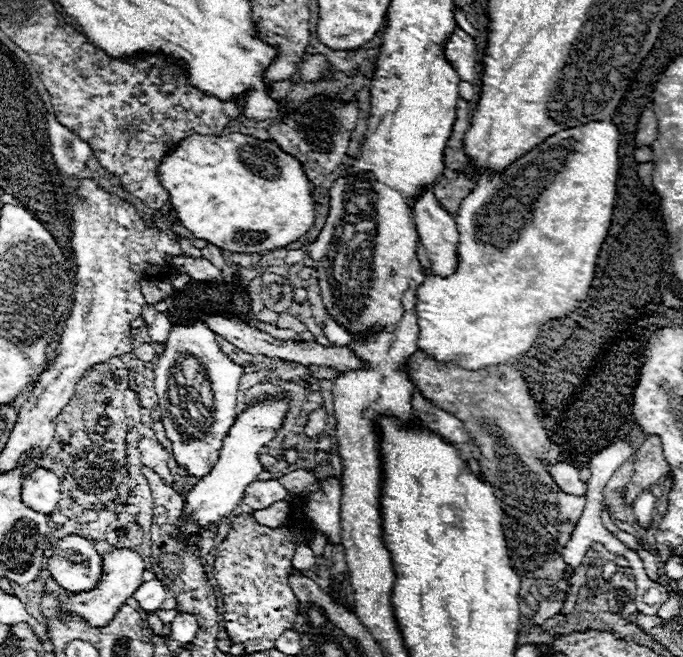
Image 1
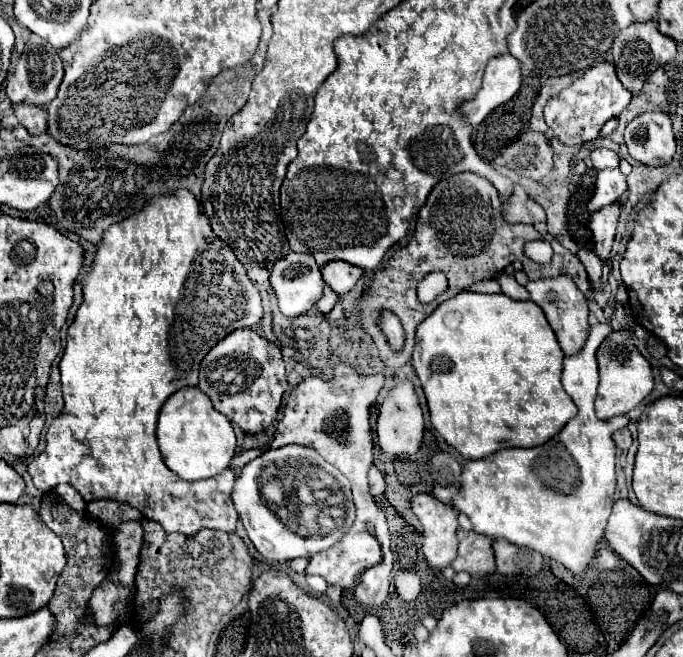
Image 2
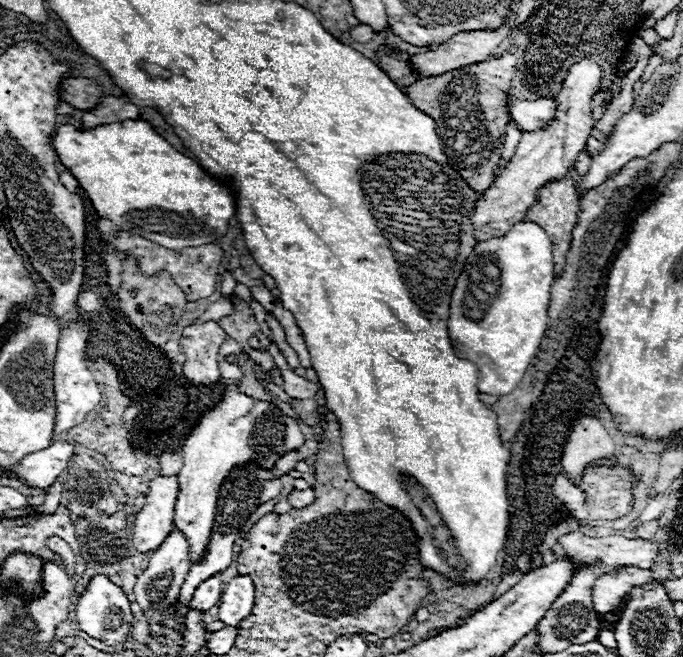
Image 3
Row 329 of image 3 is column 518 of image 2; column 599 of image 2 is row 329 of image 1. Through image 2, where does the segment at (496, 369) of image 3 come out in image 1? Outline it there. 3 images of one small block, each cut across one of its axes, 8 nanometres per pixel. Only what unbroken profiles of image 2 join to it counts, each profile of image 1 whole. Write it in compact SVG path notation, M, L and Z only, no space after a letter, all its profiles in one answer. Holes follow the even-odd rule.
M594 122L594 124L582 124L576 128L566 128L558 134L552 134L548 140L526 152L522 158L512 162L504 174L488 174L484 172L470 196L466 196L460 204L460 212L456 214L456 224L460 232L460 240L456 246L456 258L458 266L452 276L436 276L426 274L424 282L416 290L416 314L418 314L418 350L426 352L426 356L432 356L434 360L446 360L460 364L468 370L480 370L486 366L506 364L510 358L516 358L528 348L534 346L540 330L544 324L562 320L570 312L574 312L582 300L586 300L590 282L594 278L596 258L600 252L600 246L608 234L610 220L612 220L612 206L614 206L614 192L616 192L616 178L618 178L618 146L620 146L620 132L612 122ZM328 318L324 322L324 336L326 336L326 340L330 344L336 344L336 346L346 346L346 344L350 344L354 340L352 334L344 326L340 326L334 318Z

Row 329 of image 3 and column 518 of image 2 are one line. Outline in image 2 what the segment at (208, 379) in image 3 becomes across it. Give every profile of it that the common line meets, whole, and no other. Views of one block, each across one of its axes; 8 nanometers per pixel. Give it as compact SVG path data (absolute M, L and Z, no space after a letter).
M514 184L514 194L510 200L502 200L504 204L504 218L508 222L522 222L522 224L536 224L544 222L544 210L534 206L534 200L528 198L522 186Z

